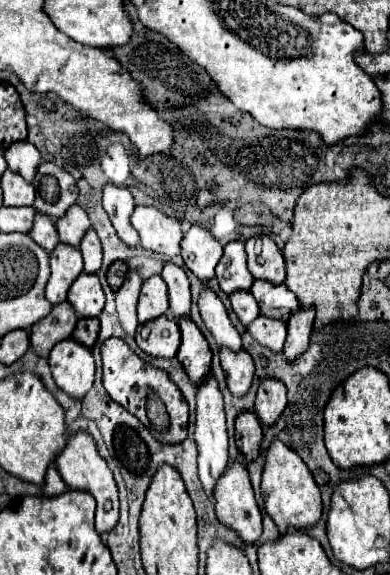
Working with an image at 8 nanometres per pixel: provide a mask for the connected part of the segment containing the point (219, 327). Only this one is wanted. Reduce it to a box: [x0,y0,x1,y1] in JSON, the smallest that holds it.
[198,288,242,352]

